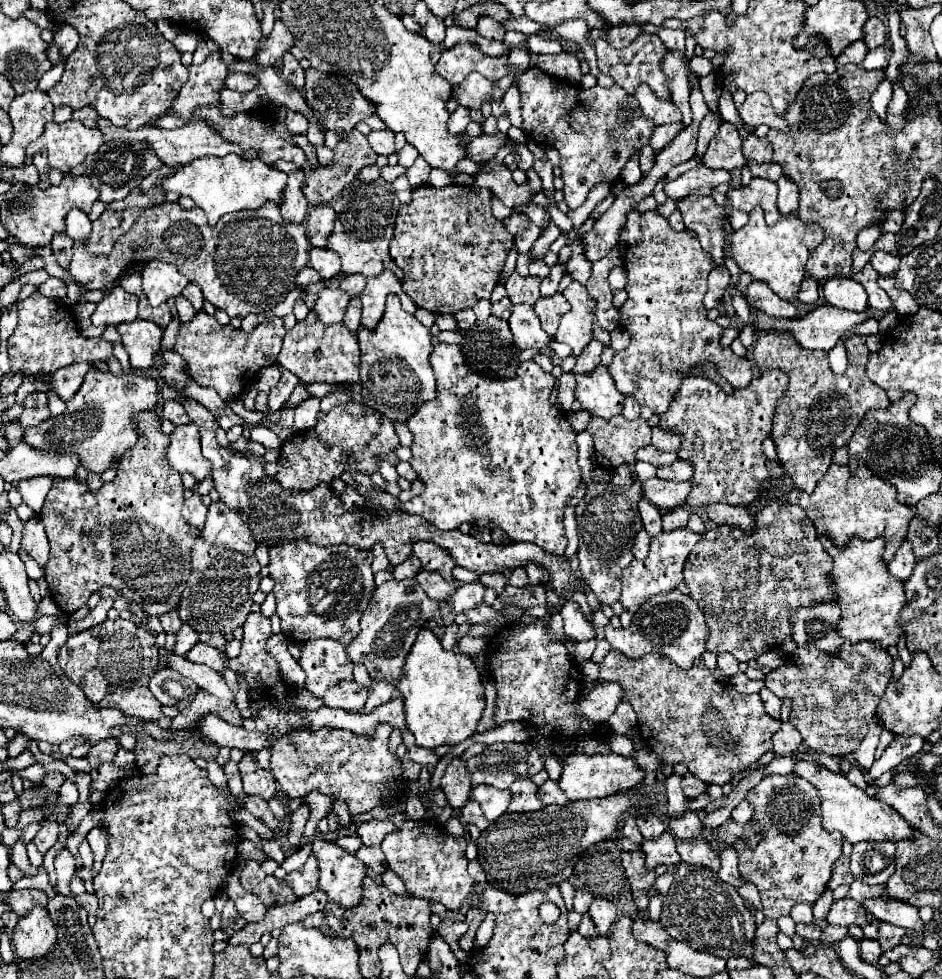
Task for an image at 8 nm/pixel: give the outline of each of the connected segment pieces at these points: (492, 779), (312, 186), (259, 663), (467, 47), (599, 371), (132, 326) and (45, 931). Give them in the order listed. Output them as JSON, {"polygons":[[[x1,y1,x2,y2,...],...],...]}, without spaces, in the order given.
{"polygons":[[[494,743,468,759,472,783,508,789,516,779,528,777,528,751,524,743]],[[352,129,352,131,348,133,348,137,346,137,344,141,340,141,333,151,336,151,336,153,334,153,330,165,323,166,318,164,312,170,312,173,304,179,302,193,304,193,306,201,308,201,312,207,330,203,336,195,340,195,340,191,342,191,346,185,350,185,350,183,356,179,356,175,358,175,358,171,360,171,362,167,374,165,374,161,376,161,376,153,372,153,366,137,364,137,362,133,358,133,356,129]],[[250,613,244,623,242,651,228,663,232,671,244,675,248,689,256,689,264,695,270,695,272,685,280,681,278,663,266,653,266,639,270,635,270,619,262,613]],[[456,43,452,49,442,53,436,71,452,85,460,85,472,71,490,77,490,81,498,81,508,73,508,57,488,57,470,43]],[[598,365,592,373,576,375,576,399,582,403,582,409,588,409,598,417,614,417,622,413,624,395,616,391,614,381,604,365]],[[134,319,132,323,118,323,118,333,122,335,122,345,130,355,130,365,134,369,150,369,154,365,152,357,160,349,162,329,148,319]],[[32,907,28,915,18,919,18,925,12,931,12,945,20,959,34,959,54,949,56,927,48,917,46,907]]]}

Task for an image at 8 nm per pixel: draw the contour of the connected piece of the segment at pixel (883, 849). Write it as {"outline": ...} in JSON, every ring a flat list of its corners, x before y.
{"outline":[[890,841,856,843,850,855,850,873,868,885,886,883,894,873,894,851,896,845]]}

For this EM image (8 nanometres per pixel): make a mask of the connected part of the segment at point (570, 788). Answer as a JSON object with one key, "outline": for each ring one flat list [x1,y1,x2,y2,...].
{"outline":[[574,753,574,755,564,757,562,761,562,775,560,775,558,785,570,801,578,801,578,799,602,799,620,791,628,791,640,785,642,779,644,779,644,771,636,767,632,757,620,757,616,753,606,753,606,755]]}

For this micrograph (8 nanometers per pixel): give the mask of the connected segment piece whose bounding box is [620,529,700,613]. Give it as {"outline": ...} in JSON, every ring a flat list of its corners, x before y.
{"outline":[[676,529,676,531,662,531,660,535,650,539,650,551,644,561,634,559,622,573,622,597,620,603,626,611,636,613,650,597,658,593,670,593,676,589,680,581,684,581,682,567,686,557,690,555,692,547,698,543,700,535,696,535,690,529]]}

